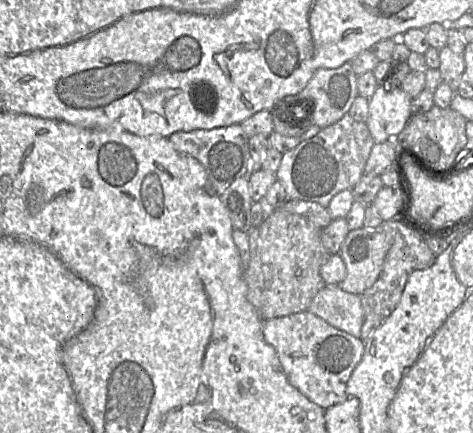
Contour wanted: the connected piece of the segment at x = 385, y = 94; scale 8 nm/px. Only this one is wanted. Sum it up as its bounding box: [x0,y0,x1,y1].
[366,80,412,143]

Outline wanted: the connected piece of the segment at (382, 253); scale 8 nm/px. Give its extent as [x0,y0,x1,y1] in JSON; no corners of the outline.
[338,226,390,294]

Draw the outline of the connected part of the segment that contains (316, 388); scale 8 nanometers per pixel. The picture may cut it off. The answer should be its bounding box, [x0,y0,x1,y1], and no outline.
[262,311,363,410]

